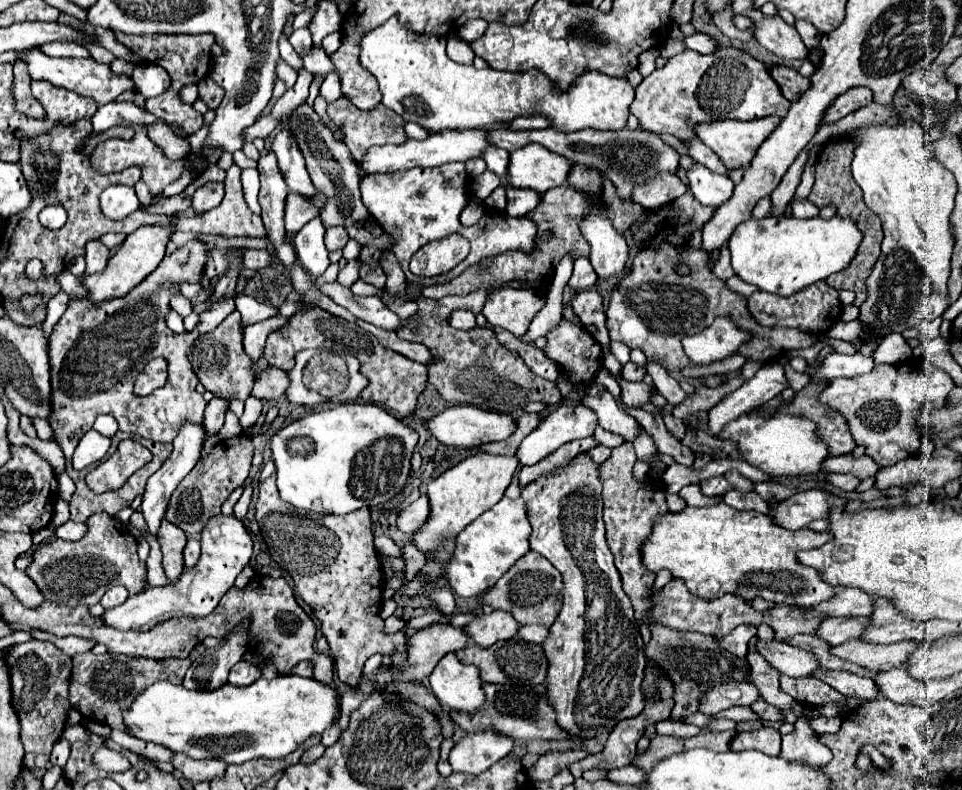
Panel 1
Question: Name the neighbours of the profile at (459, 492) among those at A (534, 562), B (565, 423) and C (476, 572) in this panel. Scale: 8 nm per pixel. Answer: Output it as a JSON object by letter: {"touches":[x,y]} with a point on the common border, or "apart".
{"A":"apart","B":{"touches":[518,460]},"C":{"touches":[461,531]}}

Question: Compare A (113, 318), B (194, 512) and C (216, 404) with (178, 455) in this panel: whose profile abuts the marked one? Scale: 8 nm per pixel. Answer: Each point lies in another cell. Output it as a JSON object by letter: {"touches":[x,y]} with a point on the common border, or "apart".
{"A":{"touches":[170,452]},"B":{"touches":[177,485]},"C":{"touches":[204,431]}}

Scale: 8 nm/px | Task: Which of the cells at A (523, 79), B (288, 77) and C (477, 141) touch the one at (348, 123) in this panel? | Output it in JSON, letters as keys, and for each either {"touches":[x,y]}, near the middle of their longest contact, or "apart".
{"A":{"touches":[394,111]},"B":"apart","C":{"touches":[381,145]}}

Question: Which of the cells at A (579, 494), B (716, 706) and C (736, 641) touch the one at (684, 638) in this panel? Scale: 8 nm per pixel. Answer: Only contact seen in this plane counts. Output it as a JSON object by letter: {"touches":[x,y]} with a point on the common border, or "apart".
{"A":{"touches":[645,654]},"B":{"touches":[721,684]},"C":{"touches":[729,651]}}

